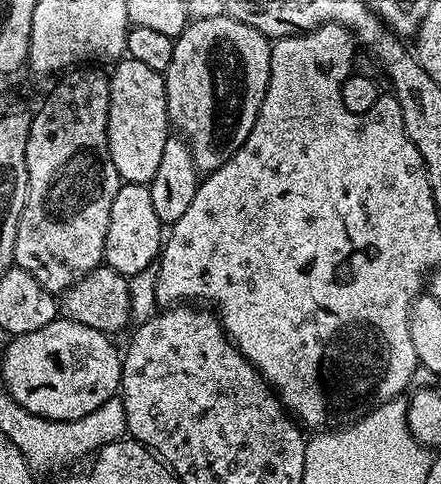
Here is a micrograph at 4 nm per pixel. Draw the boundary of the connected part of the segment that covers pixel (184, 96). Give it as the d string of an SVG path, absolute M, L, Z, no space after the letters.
M228 16L191 20L176 38L172 63L168 63L166 79L166 116L184 138L194 155L194 166L203 174L213 173L248 139L258 118L266 88L270 82L271 42L256 27L240 23Z

